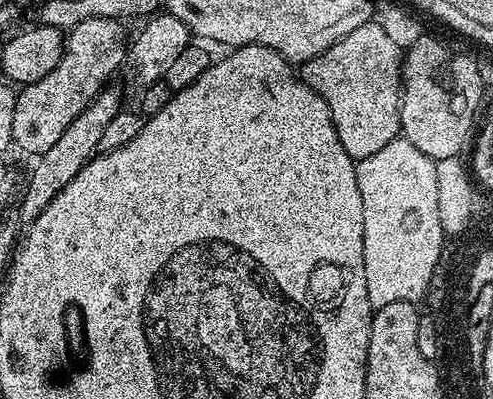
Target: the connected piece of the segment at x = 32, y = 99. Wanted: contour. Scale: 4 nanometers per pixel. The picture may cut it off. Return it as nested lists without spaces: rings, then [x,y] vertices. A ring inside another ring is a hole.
[[[85,19],[65,36],[62,56],[56,69],[52,69],[48,77],[40,77],[40,81],[25,84],[21,88],[20,95],[24,100],[24,119],[26,115],[26,147],[31,151],[31,156],[37,157],[48,153],[48,149],[56,145],[64,129],[68,129],[68,125],[72,125],[72,121],[76,121],[76,117],[80,117],[80,113],[84,113],[84,109],[88,109],[90,102],[111,82],[110,77],[117,71],[118,66],[121,68],[125,64],[128,34],[126,35],[122,27],[125,26],[116,19]]]

